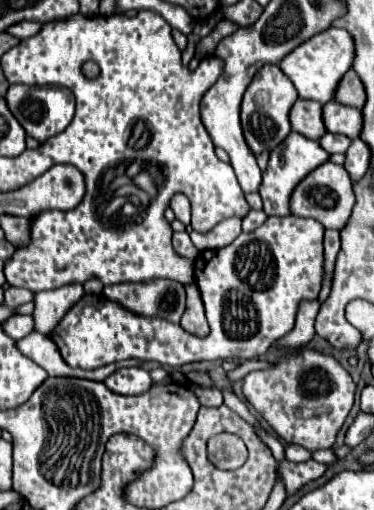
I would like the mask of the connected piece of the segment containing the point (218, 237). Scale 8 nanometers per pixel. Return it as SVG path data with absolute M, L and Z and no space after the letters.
M237 216L227 218L219 222L215 228L211 228L207 234L192 231L190 238L200 252L227 246L241 234L241 220L243 218L237 218Z

